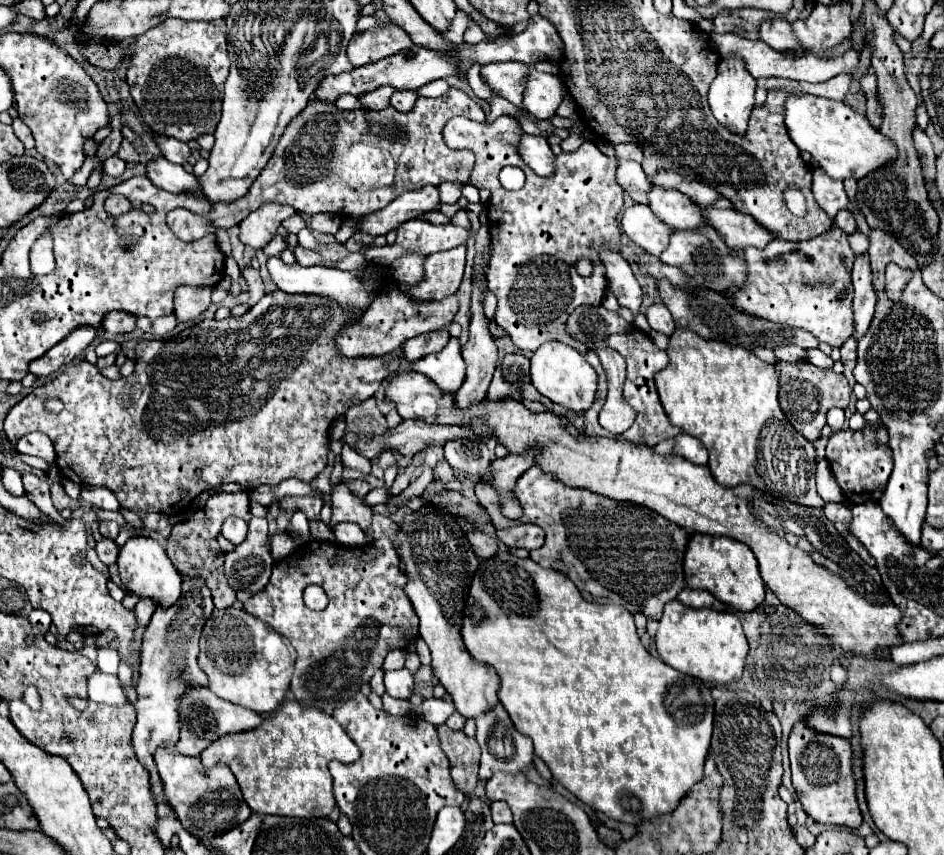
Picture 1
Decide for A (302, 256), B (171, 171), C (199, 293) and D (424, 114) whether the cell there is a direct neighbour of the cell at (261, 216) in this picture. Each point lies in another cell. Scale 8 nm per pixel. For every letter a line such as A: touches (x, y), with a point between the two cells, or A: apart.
A: apart
B: apart
C: apart
D: touches (267, 203)

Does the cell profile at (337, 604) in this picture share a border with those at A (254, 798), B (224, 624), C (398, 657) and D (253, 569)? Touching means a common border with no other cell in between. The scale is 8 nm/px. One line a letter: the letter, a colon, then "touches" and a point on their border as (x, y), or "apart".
A: touches (313, 707)
B: touches (278, 633)
C: touches (391, 651)
D: touches (269, 580)

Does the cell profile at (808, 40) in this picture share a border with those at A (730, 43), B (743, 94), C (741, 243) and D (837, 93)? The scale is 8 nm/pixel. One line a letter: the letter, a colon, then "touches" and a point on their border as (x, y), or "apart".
A: touches (812, 53)
B: apart
C: apart
D: apart

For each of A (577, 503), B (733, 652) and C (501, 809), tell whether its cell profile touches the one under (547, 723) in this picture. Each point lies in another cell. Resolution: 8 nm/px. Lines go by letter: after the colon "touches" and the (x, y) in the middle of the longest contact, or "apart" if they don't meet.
A: touches (578, 588)
B: touches (680, 671)
C: apart

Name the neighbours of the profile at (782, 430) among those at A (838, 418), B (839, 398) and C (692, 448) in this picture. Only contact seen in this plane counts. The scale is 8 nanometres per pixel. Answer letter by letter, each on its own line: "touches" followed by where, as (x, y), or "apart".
A: apart
B: touches (782, 410)
C: touches (701, 442)

